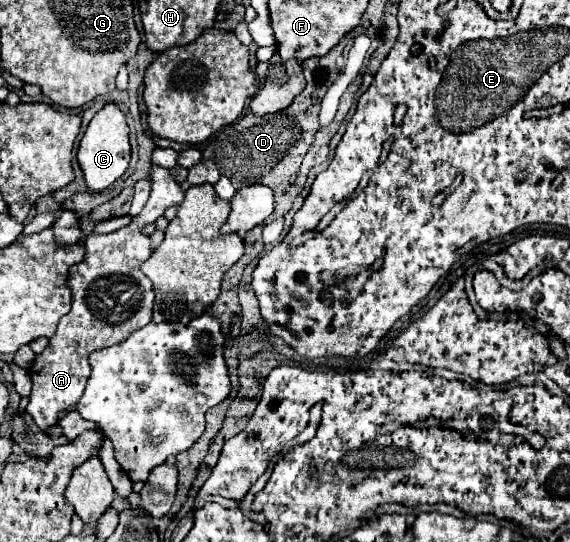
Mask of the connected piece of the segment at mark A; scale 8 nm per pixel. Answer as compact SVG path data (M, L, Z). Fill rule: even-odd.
M151 166L149 170L151 194L139 216L121 232L103 234L103 236L87 236L85 240L85 258L81 264L69 268L67 286L73 294L71 312L63 318L63 324L57 326L53 338L49 338L47 350L43 350L33 364L29 366L29 374L33 380L33 390L29 396L27 412L33 416L35 424L45 430L57 424L63 412L75 408L79 398L83 396L85 382L89 378L89 354L127 340L133 332L147 326L151 322L151 306L153 306L153 284L141 272L141 264L151 256L151 240L147 236L139 236L139 228L149 222L155 222L171 204L181 204L183 190L171 176L167 168Z

